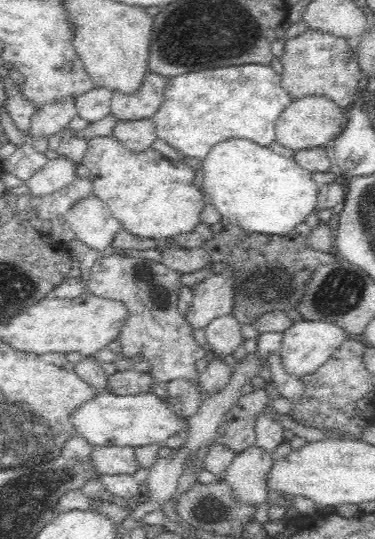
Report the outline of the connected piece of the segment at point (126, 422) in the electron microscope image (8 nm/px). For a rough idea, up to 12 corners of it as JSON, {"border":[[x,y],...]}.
{"border":[[151,392],[96,393],[70,423],[92,447],[164,447],[186,420]]}

